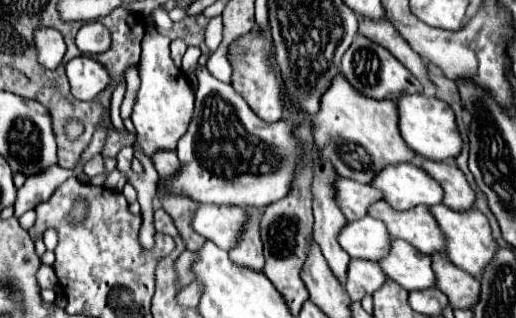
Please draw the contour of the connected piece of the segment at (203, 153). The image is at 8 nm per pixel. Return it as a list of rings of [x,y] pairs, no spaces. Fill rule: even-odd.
[[[206,67],[198,71],[198,83],[200,85],[196,89],[196,105],[190,127],[186,135],[178,141],[180,169],[172,177],[160,179],[158,193],[184,195],[196,203],[230,203],[258,209],[282,199],[282,195],[290,191],[290,179],[294,177],[294,167],[302,157],[296,139],[290,135],[292,123],[286,121],[266,123],[258,119],[258,115],[254,115],[244,97],[236,93],[232,85],[214,79]]]

